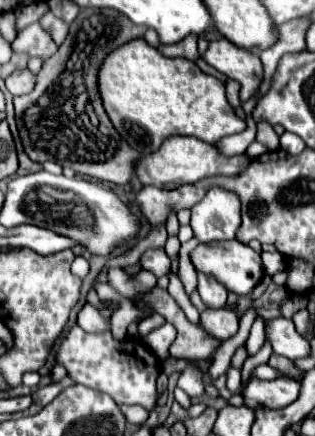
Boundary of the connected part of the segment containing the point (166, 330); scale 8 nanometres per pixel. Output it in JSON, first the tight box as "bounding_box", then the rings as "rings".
{"bounding_box":[142,323,177,359],"rings":[[[165,323],[142,338],[142,342],[160,359],[169,356],[169,347],[175,340],[177,329],[171,323]]]}

